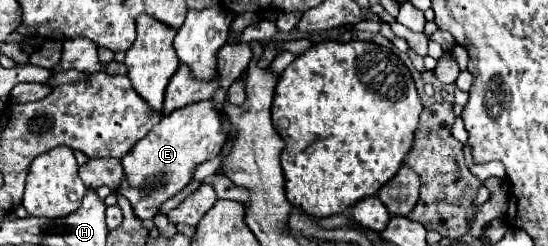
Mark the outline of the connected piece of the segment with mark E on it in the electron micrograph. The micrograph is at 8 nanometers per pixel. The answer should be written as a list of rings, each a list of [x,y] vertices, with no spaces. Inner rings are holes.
[[[203,100],[199,104],[189,104],[163,116],[161,122],[141,138],[131,152],[121,160],[125,178],[117,188],[117,194],[125,196],[137,218],[149,220],[157,214],[161,204],[183,190],[193,178],[193,170],[219,154],[223,146],[225,134],[221,130],[221,114],[213,108],[211,100]]]

